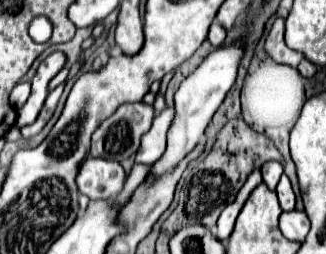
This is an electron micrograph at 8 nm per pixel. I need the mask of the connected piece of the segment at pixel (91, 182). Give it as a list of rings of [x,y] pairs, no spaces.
[[[88,157],[76,175],[78,191],[88,199],[110,199],[116,197],[124,187],[126,173],[120,163],[108,159]]]

